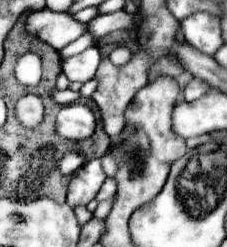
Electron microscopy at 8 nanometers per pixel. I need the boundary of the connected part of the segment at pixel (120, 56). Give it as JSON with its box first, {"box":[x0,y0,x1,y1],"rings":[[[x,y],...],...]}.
{"box":[109,44,131,65],"rings":[[[120,44],[111,52],[109,58],[114,65],[124,65],[130,60],[131,52],[125,44]]]}

